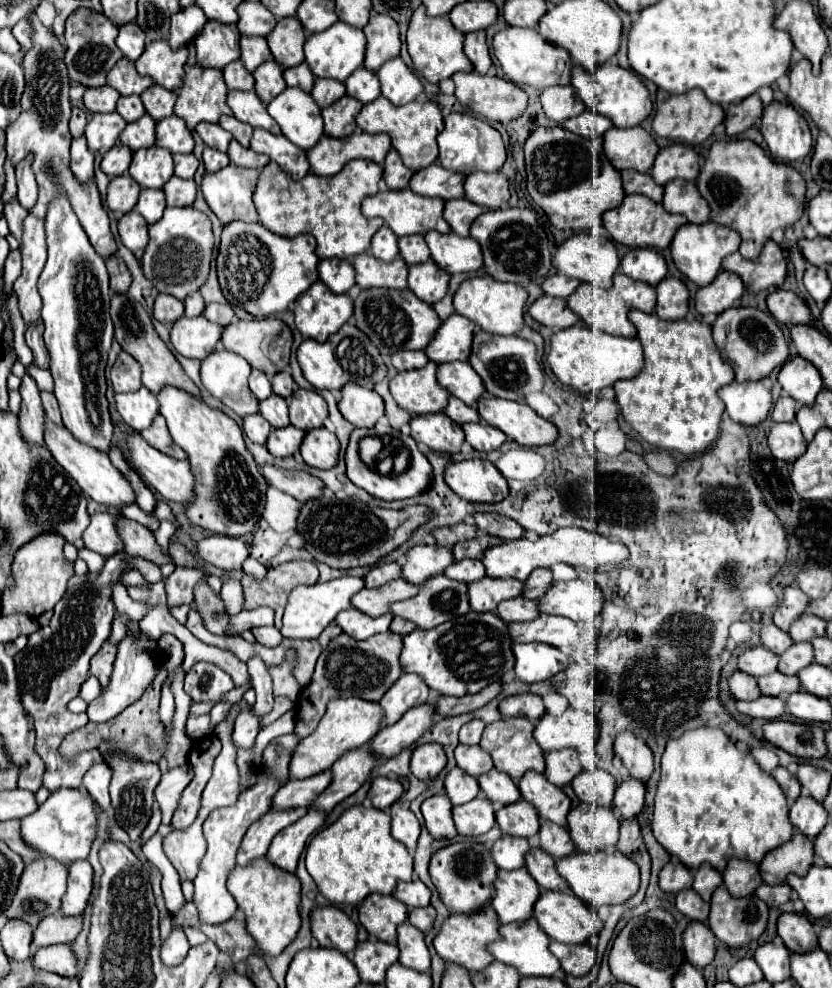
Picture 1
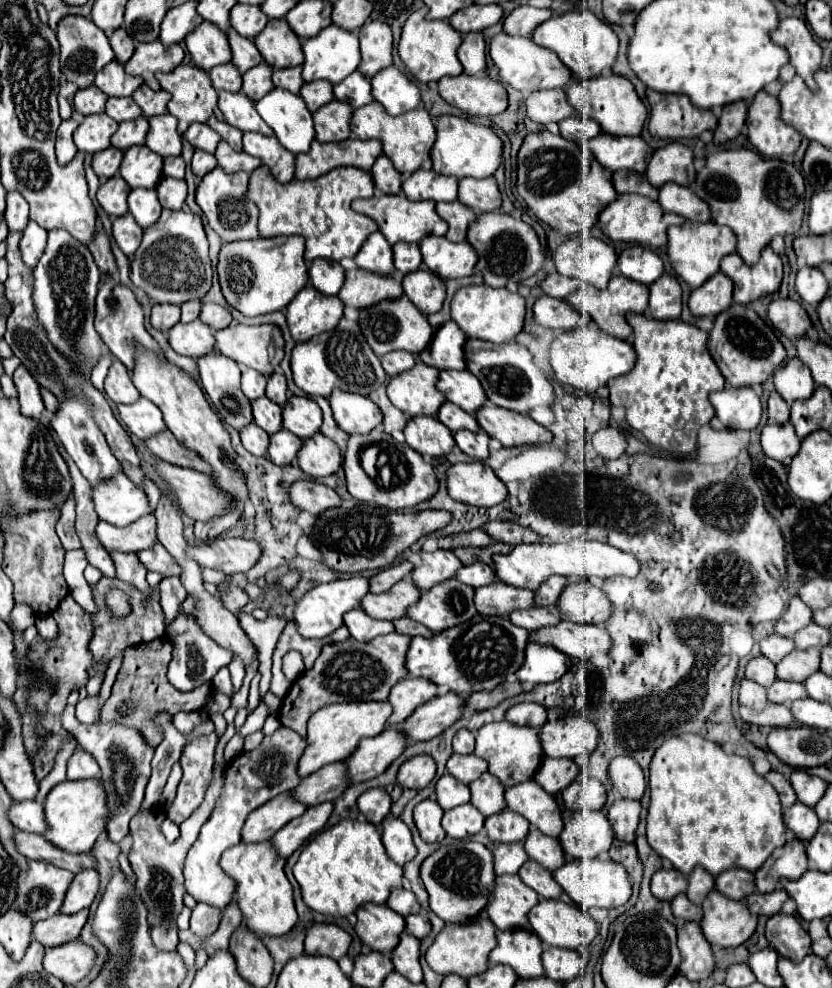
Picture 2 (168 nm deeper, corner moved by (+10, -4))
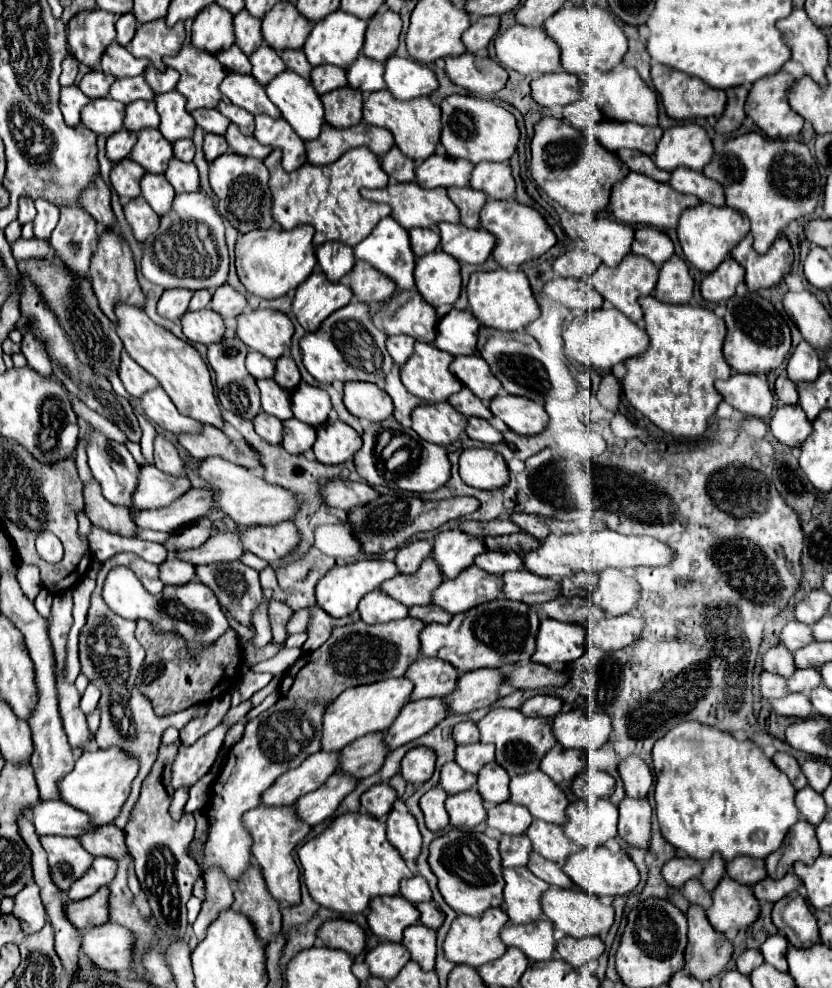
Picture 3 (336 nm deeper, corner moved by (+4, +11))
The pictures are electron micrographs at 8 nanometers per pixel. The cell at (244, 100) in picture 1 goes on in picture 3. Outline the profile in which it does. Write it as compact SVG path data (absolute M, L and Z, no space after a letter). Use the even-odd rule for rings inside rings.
M228 72L220 84L220 92L234 104L250 114L268 114L272 118L280 118L280 110L268 100L264 86L256 84L254 76L242 76Z

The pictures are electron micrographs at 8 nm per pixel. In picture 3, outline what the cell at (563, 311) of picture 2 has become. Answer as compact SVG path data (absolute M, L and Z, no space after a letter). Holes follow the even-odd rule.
M556 278L550 280L544 286L544 294L552 298L554 302L570 308L570 310L598 310L602 308L602 296L584 280L572 280L572 278Z

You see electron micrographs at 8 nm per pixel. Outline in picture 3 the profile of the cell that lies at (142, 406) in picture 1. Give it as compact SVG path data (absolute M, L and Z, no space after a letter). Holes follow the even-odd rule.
M154 388L146 392L138 402L144 416L162 430L168 430L174 434L174 432L198 432L202 428L200 422L188 416L182 416L162 388Z

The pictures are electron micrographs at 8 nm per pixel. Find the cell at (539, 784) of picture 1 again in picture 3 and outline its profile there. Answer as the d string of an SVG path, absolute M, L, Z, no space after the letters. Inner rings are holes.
M542 770L514 776L510 780L510 794L510 800L526 806L534 818L564 824L568 798Z

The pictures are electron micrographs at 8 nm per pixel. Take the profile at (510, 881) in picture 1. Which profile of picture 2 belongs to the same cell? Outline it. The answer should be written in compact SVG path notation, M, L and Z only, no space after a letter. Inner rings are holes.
M518 875L496 877L494 901L486 907L492 923L500 931L530 929L528 911L538 903L538 893L522 883Z

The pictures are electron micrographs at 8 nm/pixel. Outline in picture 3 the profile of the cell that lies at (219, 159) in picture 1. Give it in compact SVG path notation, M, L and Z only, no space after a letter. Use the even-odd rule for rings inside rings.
M206 134L204 136L204 154L206 154L208 162L216 160L226 150L228 150L228 144L226 144L224 136L218 136L218 134Z

